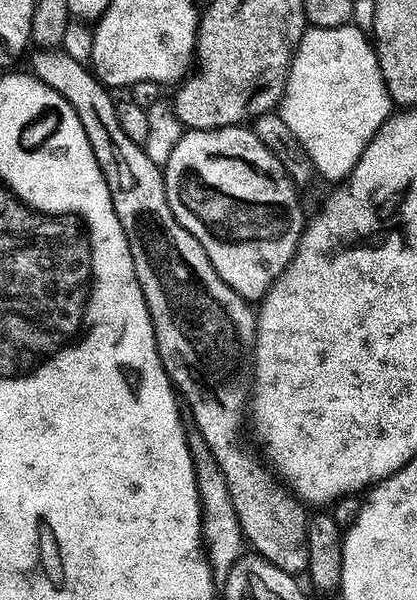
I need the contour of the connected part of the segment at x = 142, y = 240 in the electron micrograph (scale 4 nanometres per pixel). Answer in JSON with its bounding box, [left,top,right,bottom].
[31,49,310,576]

